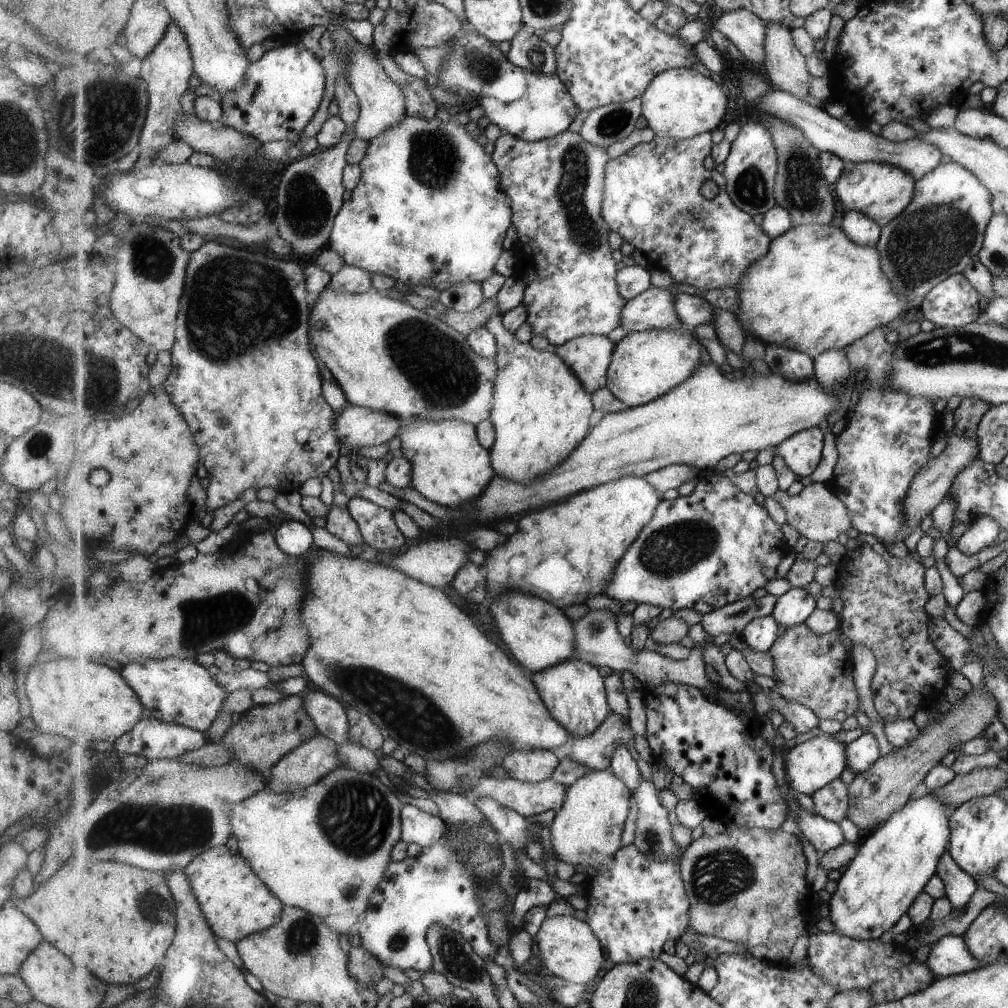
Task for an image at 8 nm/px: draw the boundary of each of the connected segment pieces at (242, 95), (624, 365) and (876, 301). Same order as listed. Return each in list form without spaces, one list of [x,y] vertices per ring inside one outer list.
[[[287,41],[280,47],[265,51],[258,61],[250,64],[243,86],[235,94],[222,100],[224,111],[221,122],[236,129],[239,128],[243,133],[255,137],[263,144],[280,140],[299,141],[305,127],[322,106],[325,84],[327,84],[327,74],[325,74],[321,59],[302,45]]]
[[[686,325],[678,329],[651,329],[629,333],[616,344],[606,386],[616,397],[619,397],[619,400],[626,402],[630,407],[646,405],[690,379],[701,363],[703,348],[704,346],[699,343],[697,336],[693,333],[693,328]]]
[[[817,223],[793,226],[772,239],[769,252],[745,271],[736,291],[740,303],[737,316],[749,335],[754,333],[767,346],[779,345],[807,353],[814,360],[822,352],[843,350],[876,328],[902,317],[910,308],[918,309],[906,297],[894,293],[882,272],[877,247],[861,246],[842,228]]]

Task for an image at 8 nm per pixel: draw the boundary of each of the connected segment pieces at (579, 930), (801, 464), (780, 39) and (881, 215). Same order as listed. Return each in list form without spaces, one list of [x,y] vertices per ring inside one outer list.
[[[558,915],[545,919],[534,941],[539,947],[540,958],[545,962],[546,973],[576,985],[586,985],[595,980],[603,968],[603,960],[607,957],[602,942],[591,925],[587,921],[579,921],[573,915]]]
[[[817,427],[803,429],[779,444],[778,454],[800,478],[812,476],[823,458],[825,434]]]
[[[771,21],[766,23],[766,61],[764,62],[764,74],[771,80],[773,88],[787,91],[795,96],[802,97],[809,92],[809,66],[806,56],[797,48],[792,35],[792,30],[782,22]]]
[[[846,162],[841,178],[835,184],[843,211],[859,211],[870,216],[882,227],[893,220],[910,203],[914,192],[914,177],[903,169],[885,163]]]

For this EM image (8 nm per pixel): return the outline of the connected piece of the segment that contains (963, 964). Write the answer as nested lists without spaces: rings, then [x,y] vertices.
[[[943,935],[932,944],[924,963],[935,978],[958,975],[981,967],[975,956],[968,951],[961,935]]]

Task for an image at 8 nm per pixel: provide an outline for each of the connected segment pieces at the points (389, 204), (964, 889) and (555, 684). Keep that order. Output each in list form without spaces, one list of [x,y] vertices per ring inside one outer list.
[[[405,115],[397,124],[383,130],[368,142],[365,158],[360,162],[363,176],[359,186],[352,192],[352,197],[341,207],[332,230],[329,246],[335,249],[346,260],[347,265],[355,265],[368,270],[371,274],[381,273],[395,279],[400,286],[439,286],[441,282],[449,283],[481,283],[483,284],[495,273],[495,264],[503,254],[503,244],[509,228],[514,226],[514,202],[502,188],[502,174],[492,155],[485,152],[483,140],[476,139],[467,132],[465,121],[456,117],[448,121],[439,118],[423,118]]]
[[[947,851],[939,859],[935,875],[945,885],[944,897],[950,901],[952,912],[963,906],[965,907],[971,894],[978,887],[973,878],[957,866],[957,863],[949,856]]]
[[[573,658],[536,672],[535,684],[553,716],[573,734],[585,738],[594,734],[612,713],[607,702],[605,678],[595,665]]]

